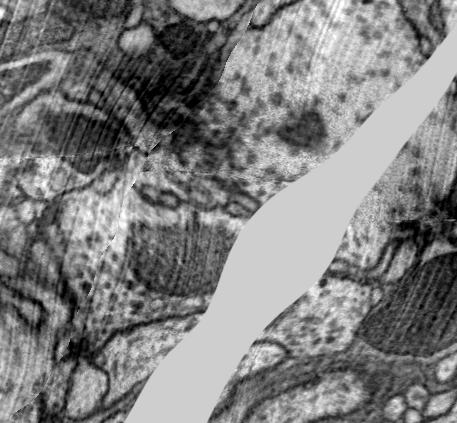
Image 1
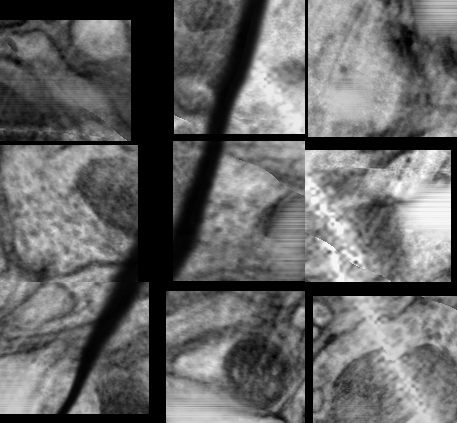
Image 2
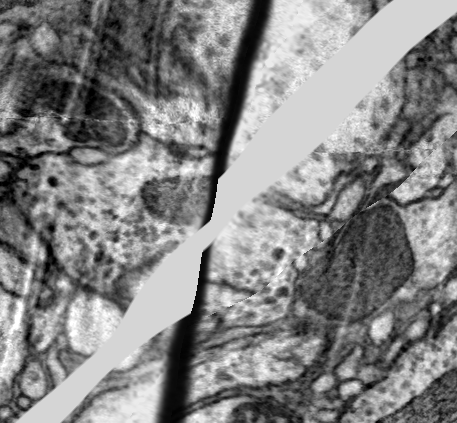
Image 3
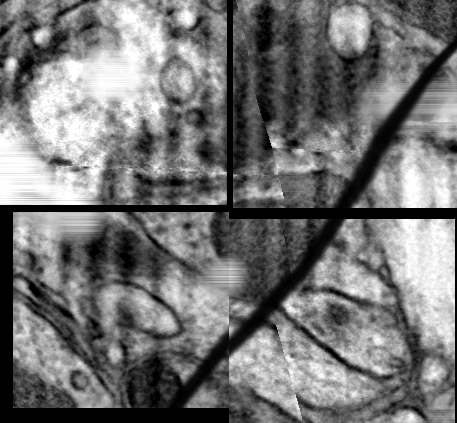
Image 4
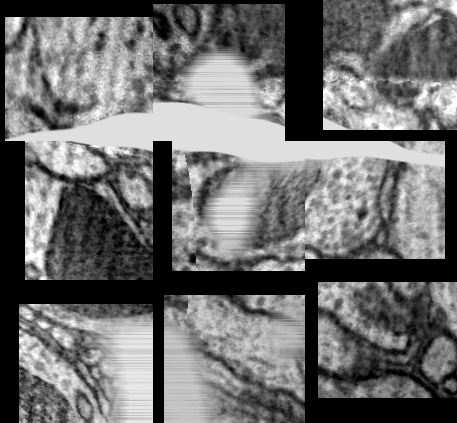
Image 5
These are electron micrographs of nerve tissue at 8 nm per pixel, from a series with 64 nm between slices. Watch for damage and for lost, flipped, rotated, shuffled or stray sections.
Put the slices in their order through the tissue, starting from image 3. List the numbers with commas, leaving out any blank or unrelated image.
3, 1, 2, 5, 4

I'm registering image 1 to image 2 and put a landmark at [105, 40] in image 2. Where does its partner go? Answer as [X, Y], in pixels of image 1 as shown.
[144, 49]

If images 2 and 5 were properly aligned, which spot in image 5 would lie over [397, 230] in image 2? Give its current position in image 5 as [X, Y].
[51, 213]

